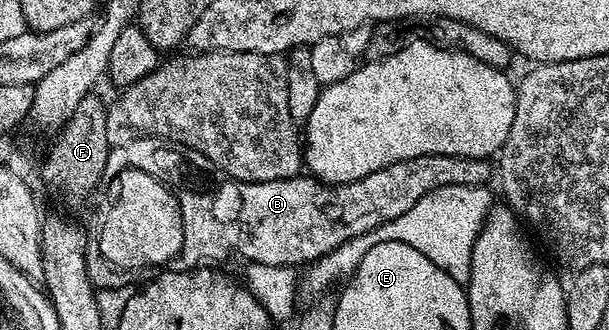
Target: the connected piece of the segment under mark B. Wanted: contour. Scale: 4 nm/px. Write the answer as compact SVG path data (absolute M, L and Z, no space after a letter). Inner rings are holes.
M158 136L139 138L135 142L127 142L127 146L110 148L105 176L112 178L125 168L146 171L163 186L169 188L178 200L183 220L183 244L179 255L185 266L209 266L213 260L225 260L238 252L245 262L266 264L267 266L300 266L308 265L331 250L343 246L351 238L369 232L379 224L386 224L399 214L407 214L423 194L431 194L431 190L439 190L443 186L475 186L484 185L489 176L488 159L472 160L466 156L444 156L443 154L427 154L414 160L395 162L375 174L367 174L361 180L353 180L350 184L340 185L341 200L334 189L322 187L312 175L298 174L290 180L275 182L259 182L250 184L247 180L237 180L233 176L217 168L206 156L190 148L182 148Z

